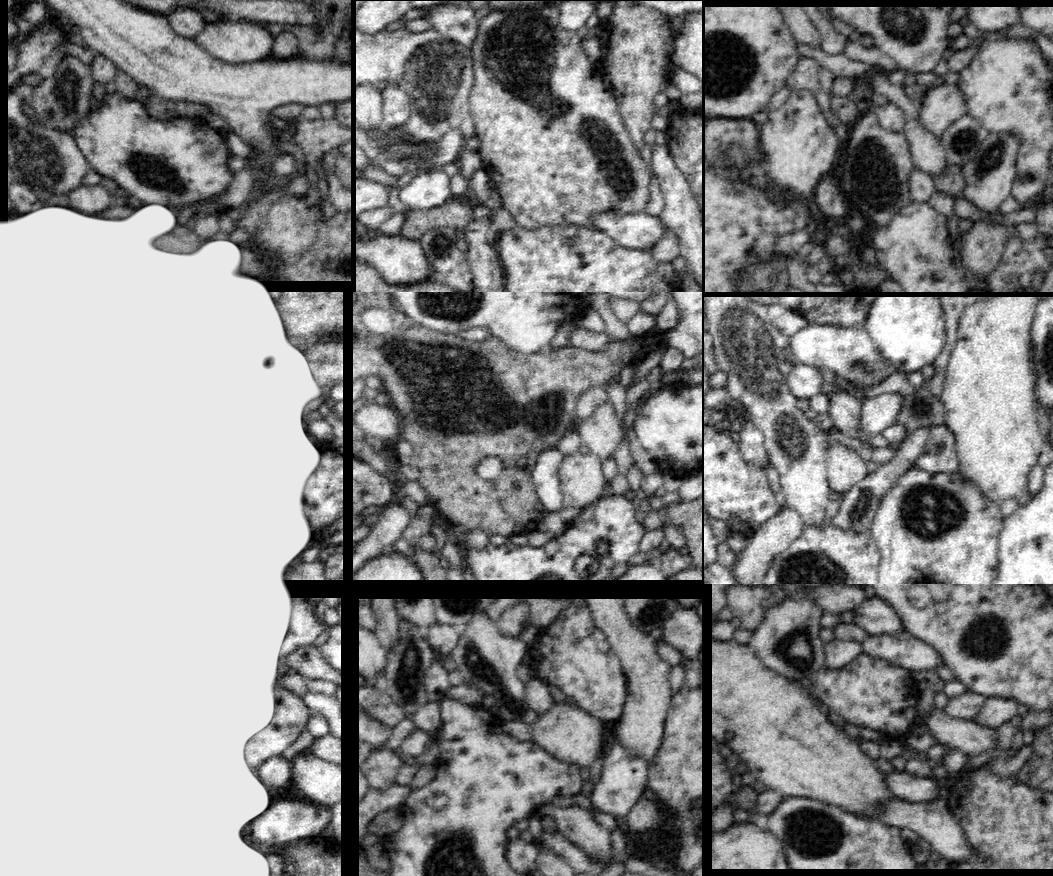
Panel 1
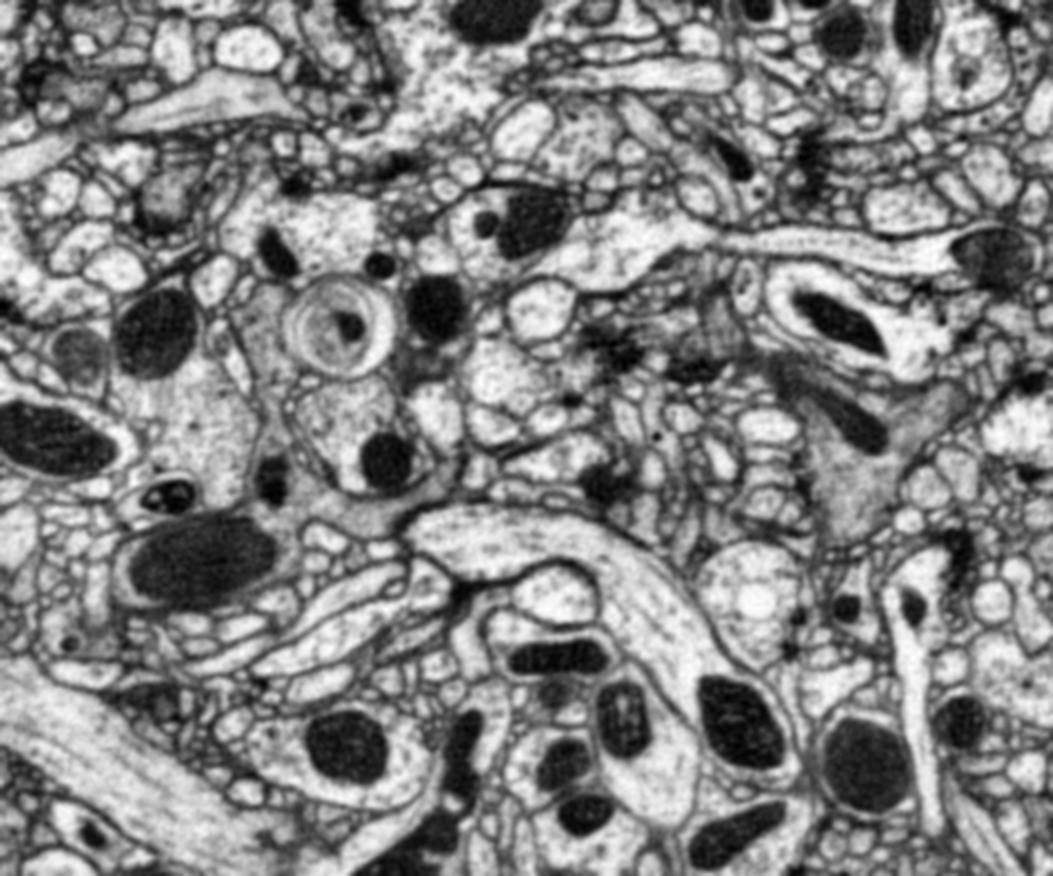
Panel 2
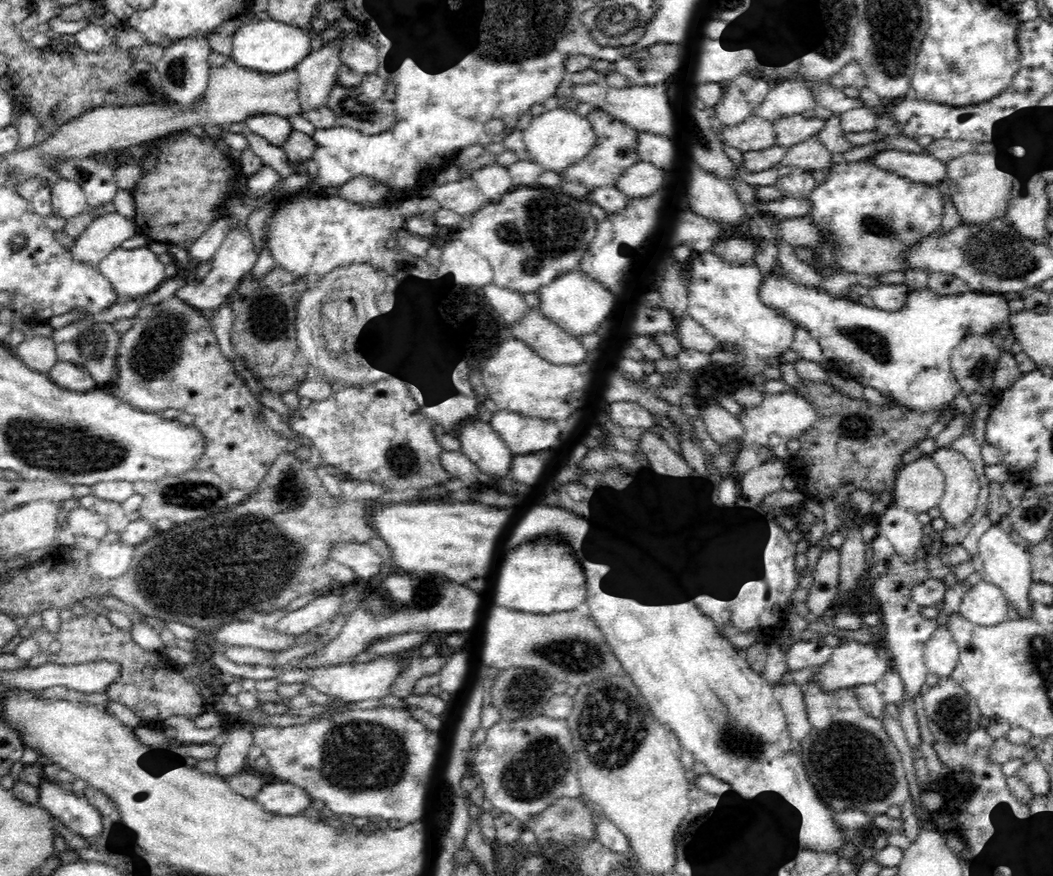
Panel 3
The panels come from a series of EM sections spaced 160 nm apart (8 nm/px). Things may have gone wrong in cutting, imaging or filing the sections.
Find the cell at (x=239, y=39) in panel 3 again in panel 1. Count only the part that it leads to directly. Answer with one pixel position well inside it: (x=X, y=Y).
(x=234, y=43)

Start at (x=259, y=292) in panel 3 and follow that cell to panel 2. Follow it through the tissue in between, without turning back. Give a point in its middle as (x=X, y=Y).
(x=215, y=559)

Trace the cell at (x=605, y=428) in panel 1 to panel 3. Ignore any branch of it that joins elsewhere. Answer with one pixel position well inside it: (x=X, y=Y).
(x=958, y=506)

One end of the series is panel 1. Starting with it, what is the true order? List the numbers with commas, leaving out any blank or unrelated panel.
1, 2, 3

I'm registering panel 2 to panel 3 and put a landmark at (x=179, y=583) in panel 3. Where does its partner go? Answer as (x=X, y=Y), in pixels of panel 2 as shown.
(x=168, y=579)

